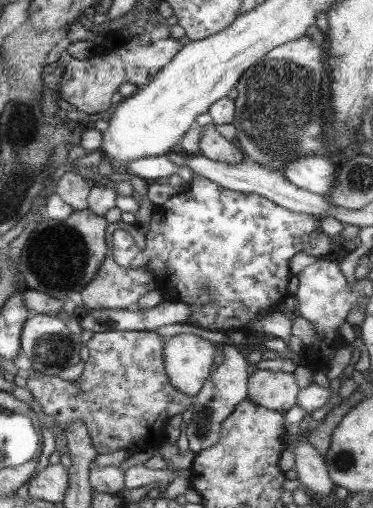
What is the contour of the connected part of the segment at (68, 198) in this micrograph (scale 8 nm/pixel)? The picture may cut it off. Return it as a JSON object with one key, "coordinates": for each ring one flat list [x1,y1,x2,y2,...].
{"coordinates":[[70,169,58,181,55,193,58,194,74,210,83,210,89,207,87,197,93,183,89,179,76,174]]}

